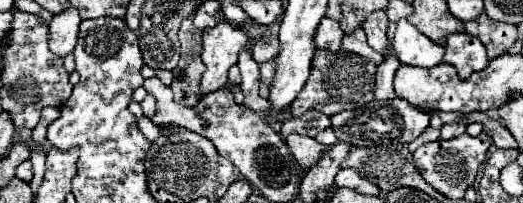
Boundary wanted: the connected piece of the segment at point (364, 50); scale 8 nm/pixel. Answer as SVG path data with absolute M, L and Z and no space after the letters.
M358 28L354 34L344 36L344 40L342 40L342 50L344 50L344 52L358 54L358 56L362 56L362 58L366 58L366 60L372 60L376 66L384 60L384 56L382 56L382 54L374 52L374 50L368 46L366 36L364 36L364 30L362 30L362 28Z

